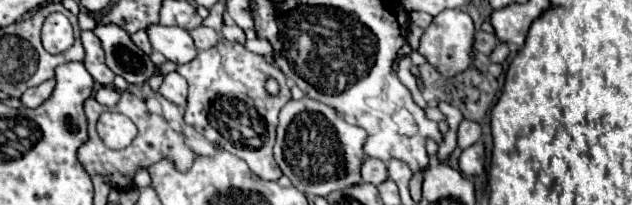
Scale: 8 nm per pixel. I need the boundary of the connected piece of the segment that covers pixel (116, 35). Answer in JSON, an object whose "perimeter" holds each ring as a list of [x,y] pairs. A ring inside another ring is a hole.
{"perimeter":[[[98,22],[92,32],[102,42],[102,50],[106,54],[106,66],[132,86],[142,86],[156,72],[166,76],[170,70],[176,68],[176,64],[170,64],[170,62],[156,68],[152,60],[138,46],[134,46],[134,42],[130,40],[128,32],[122,26]]]}

